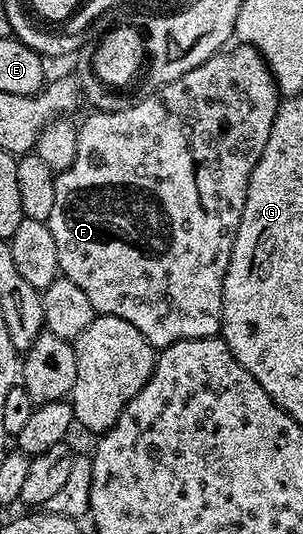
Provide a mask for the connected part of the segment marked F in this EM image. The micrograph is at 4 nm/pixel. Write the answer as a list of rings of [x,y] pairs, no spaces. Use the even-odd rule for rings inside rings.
[[[235,45],[232,51],[229,50],[219,51],[171,84],[145,94],[147,96],[140,103],[132,102],[120,111],[97,111],[88,114],[88,119],[78,124],[77,157],[73,165],[58,172],[55,177],[57,198],[53,201],[53,213],[49,213],[46,224],[53,233],[53,241],[57,241],[60,272],[85,292],[85,297],[89,297],[89,305],[93,305],[96,313],[129,321],[129,325],[137,328],[156,349],[168,347],[177,341],[210,339],[220,334],[223,326],[223,282],[233,253],[233,241],[241,225],[241,213],[245,209],[251,171],[257,161],[261,161],[261,153],[265,153],[265,141],[269,141],[269,129],[273,129],[273,121],[277,117],[281,102],[279,86],[275,83],[271,70],[267,68],[261,52],[246,45]]]

